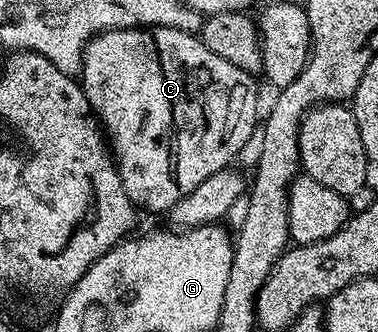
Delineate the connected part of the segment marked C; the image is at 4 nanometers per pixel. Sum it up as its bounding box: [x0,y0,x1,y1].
[79,28,259,212]

